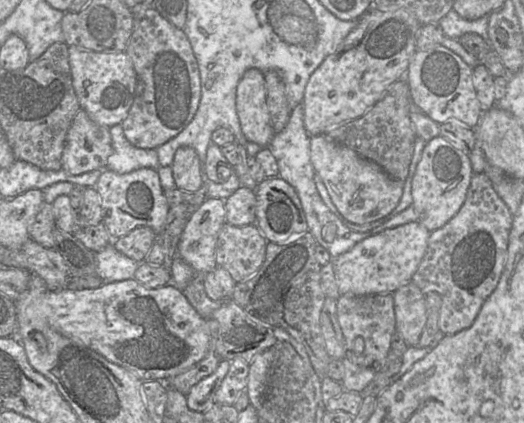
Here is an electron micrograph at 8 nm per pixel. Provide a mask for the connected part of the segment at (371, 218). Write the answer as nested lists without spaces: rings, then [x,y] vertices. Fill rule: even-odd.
[[[325,135],[310,137],[310,159],[331,201],[350,223],[361,225],[376,221],[385,222],[384,218],[396,208],[403,195],[405,181],[389,177],[377,164]]]

